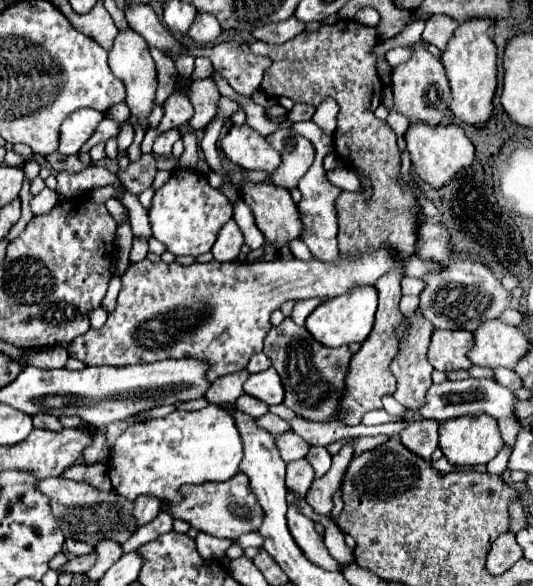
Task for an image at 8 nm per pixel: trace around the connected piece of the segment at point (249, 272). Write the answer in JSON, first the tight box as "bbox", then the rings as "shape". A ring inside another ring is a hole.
{"bbox":[61,249,399,381],"shape":[[[379,249],[375,253],[363,253],[359,259],[341,255],[339,263],[323,263],[319,259],[313,261],[255,261],[255,263],[193,263],[179,265],[149,261],[143,259],[139,263],[131,263],[129,269],[121,275],[123,287],[117,297],[117,305],[109,319],[99,329],[89,329],[85,335],[75,337],[71,343],[61,343],[69,357],[83,361],[85,365],[111,365],[125,367],[135,363],[153,363],[161,359],[183,359],[193,357],[199,361],[207,361],[211,367],[207,369],[205,379],[215,381],[217,377],[243,371],[251,359],[251,355],[263,351],[263,339],[269,331],[269,317],[273,311],[281,309],[285,301],[303,301],[313,297],[337,297],[353,287],[373,285],[383,273],[399,267],[395,253],[391,249]]]}

